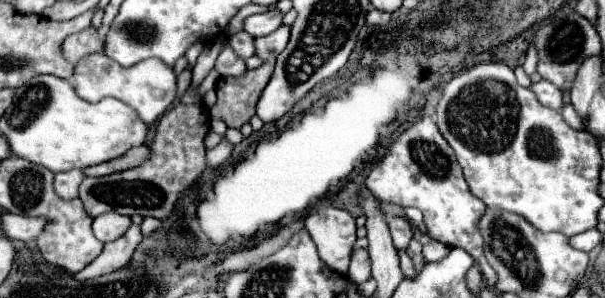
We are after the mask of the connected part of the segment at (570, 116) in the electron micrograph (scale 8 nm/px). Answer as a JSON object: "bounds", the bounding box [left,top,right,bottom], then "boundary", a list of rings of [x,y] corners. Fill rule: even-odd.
{"bounds":[560,103,584,129],"boundary":[[[572,103],[564,105],[564,109],[562,109],[560,113],[562,113],[564,121],[566,121],[570,127],[574,127],[574,129],[584,129],[584,121],[582,121],[582,117],[576,113],[576,109],[572,107]]]}

